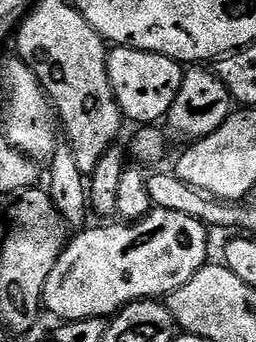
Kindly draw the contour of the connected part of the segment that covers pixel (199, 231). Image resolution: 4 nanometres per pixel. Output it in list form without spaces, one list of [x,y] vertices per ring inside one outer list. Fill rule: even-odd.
[[[156,207],[151,210],[144,219],[136,219],[134,221],[107,221],[104,223],[107,223],[104,227],[88,226],[86,229],[80,230],[78,234],[76,234],[80,235],[77,236],[76,239],[74,236],[74,238],[68,242],[67,246],[63,248],[63,252],[57,261],[57,265],[53,265],[53,273],[49,273],[49,281],[45,281],[42,306],[47,313],[55,314],[62,321],[81,321],[82,319],[88,319],[89,317],[111,317],[122,311],[128,303],[137,303],[140,299],[158,300],[160,297],[172,295],[177,289],[181,289],[181,285],[188,283],[201,268],[208,266],[207,232],[209,228],[206,223],[197,221],[193,217],[185,217],[185,213],[173,213],[169,209]]]

